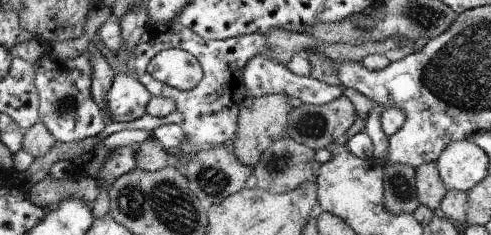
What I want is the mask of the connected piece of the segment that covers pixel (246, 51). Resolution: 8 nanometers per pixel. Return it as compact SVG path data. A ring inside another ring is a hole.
M181 23L148 25L141 35L139 44L135 47L131 67L135 69L138 81L148 87L152 96L165 97L175 101L175 111L183 115L181 129L183 129L183 143L178 151L173 151L175 159L171 164L176 164L185 156L193 159L202 149L223 145L227 140L237 137L237 125L239 124L241 105L247 93L245 93L244 73L245 65L257 55L265 55L267 59L275 62L275 57L267 45L267 39L261 34L249 34L241 37L231 37L223 40L205 40L187 29ZM168 48L180 48L186 50L200 62L203 79L196 88L191 90L179 90L163 84L147 73L147 65L150 60L162 50Z

